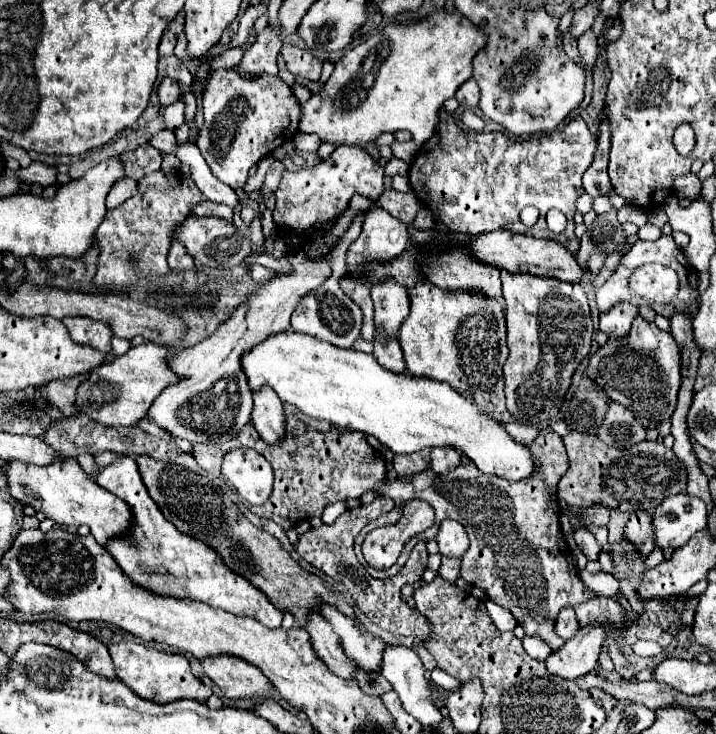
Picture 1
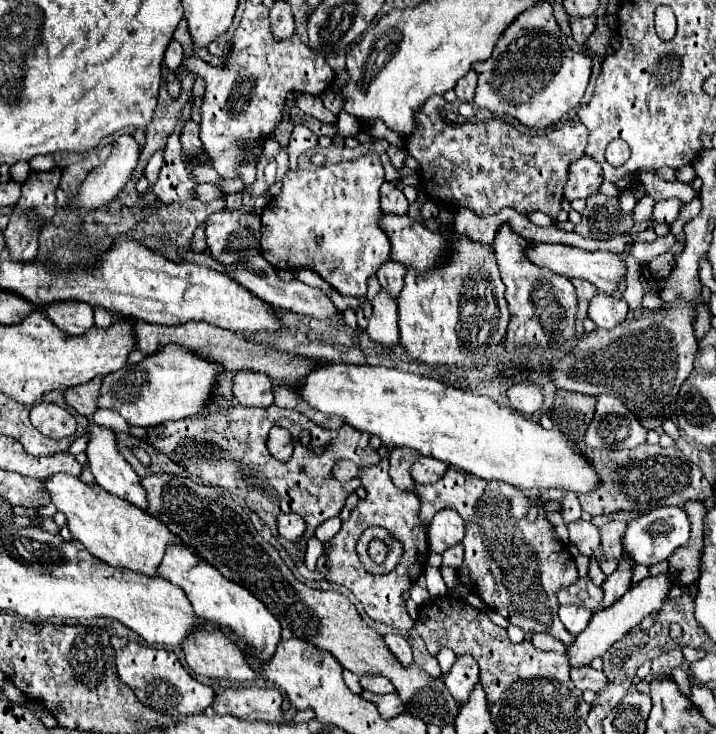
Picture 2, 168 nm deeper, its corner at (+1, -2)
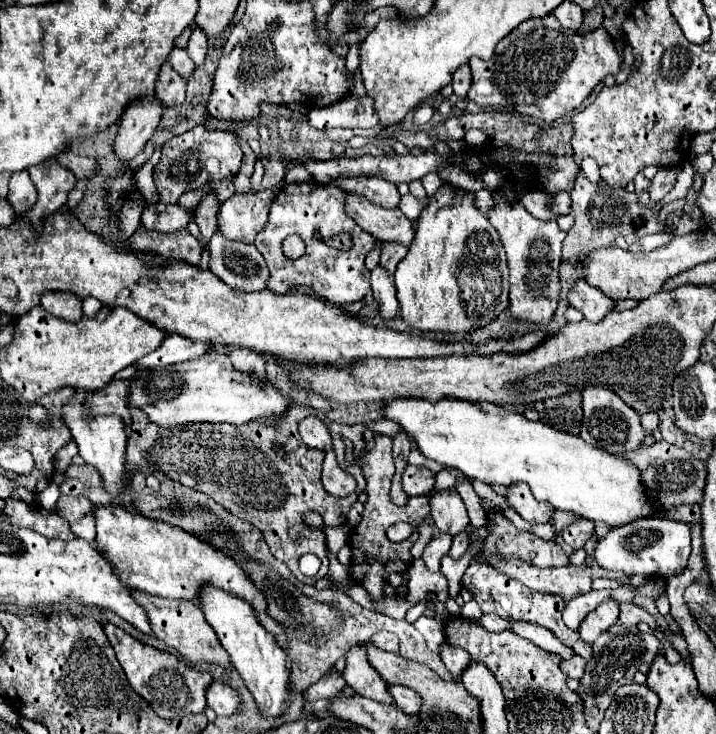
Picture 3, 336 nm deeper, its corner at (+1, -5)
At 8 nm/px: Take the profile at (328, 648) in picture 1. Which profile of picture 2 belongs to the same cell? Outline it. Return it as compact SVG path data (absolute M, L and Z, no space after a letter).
M362 675L360 685L372 693L394 693L394 685L390 679L382 679L382 675Z

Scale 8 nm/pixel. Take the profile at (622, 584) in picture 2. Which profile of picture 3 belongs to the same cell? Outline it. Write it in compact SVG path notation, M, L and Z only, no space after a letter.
M614 598L604 600L580 624L580 628L578 628L580 638L584 642L594 642L604 630L608 630L612 624L616 624L618 614L620 614L620 604Z

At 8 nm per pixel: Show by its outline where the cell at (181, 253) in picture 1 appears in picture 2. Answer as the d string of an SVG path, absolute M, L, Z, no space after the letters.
M204 223L200 227L196 227L196 233L192 237L192 249L194 251L204 251L206 249L206 235L204 235L204 231L206 231Z

